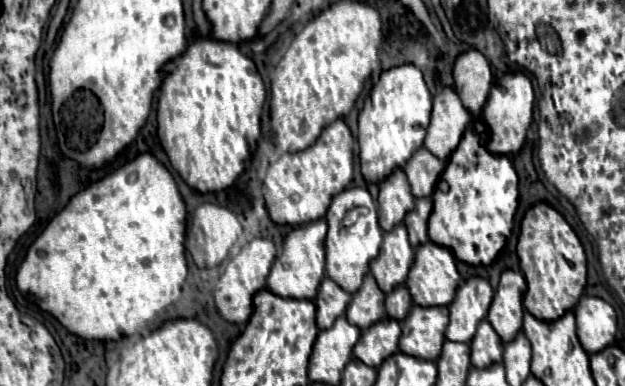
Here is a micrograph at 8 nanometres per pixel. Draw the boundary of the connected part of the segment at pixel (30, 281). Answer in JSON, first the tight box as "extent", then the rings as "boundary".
{"extent":[16,154,186,340],"boundary":[[[140,154],[136,156],[132,162],[124,164],[122,168],[118,168],[116,172],[108,174],[106,178],[102,180],[108,180],[108,182],[96,182],[92,186],[88,186],[86,190],[78,192],[76,196],[70,198],[68,206],[56,214],[50,224],[44,228],[44,232],[34,240],[34,244],[28,248],[28,254],[22,262],[22,266],[18,268],[18,274],[16,274],[16,284],[18,284],[18,290],[22,294],[32,294],[36,300],[38,300],[38,306],[52,314],[68,332],[84,338],[84,340],[120,340],[124,336],[132,336],[136,334],[136,330],[144,328],[148,322],[152,322],[162,310],[166,310],[170,304],[174,304],[178,298],[180,298],[180,292],[182,292],[182,284],[186,280],[186,248],[184,248],[184,230],[186,230],[186,206],[180,198],[180,192],[174,184],[174,178],[172,174],[162,166],[158,164],[158,160],[150,154]]]}

